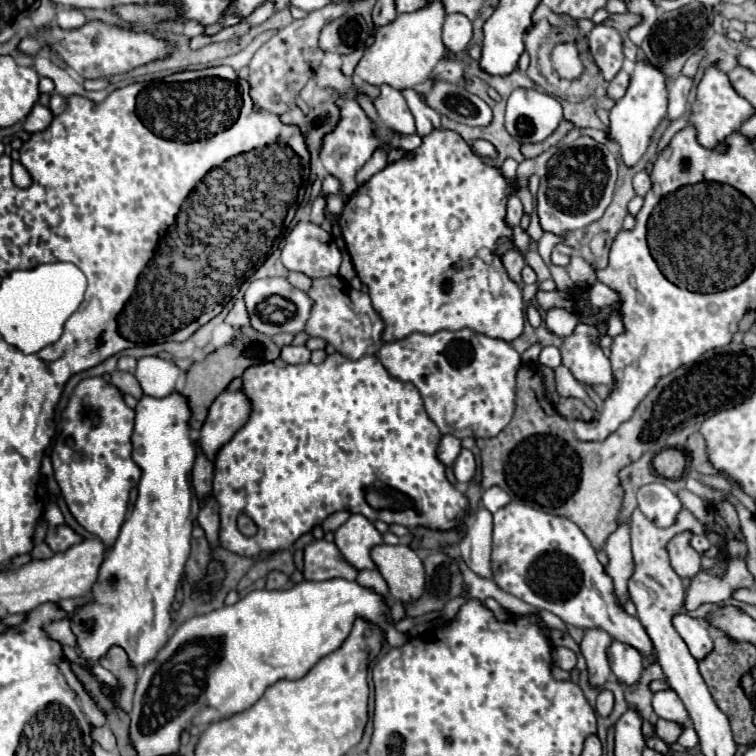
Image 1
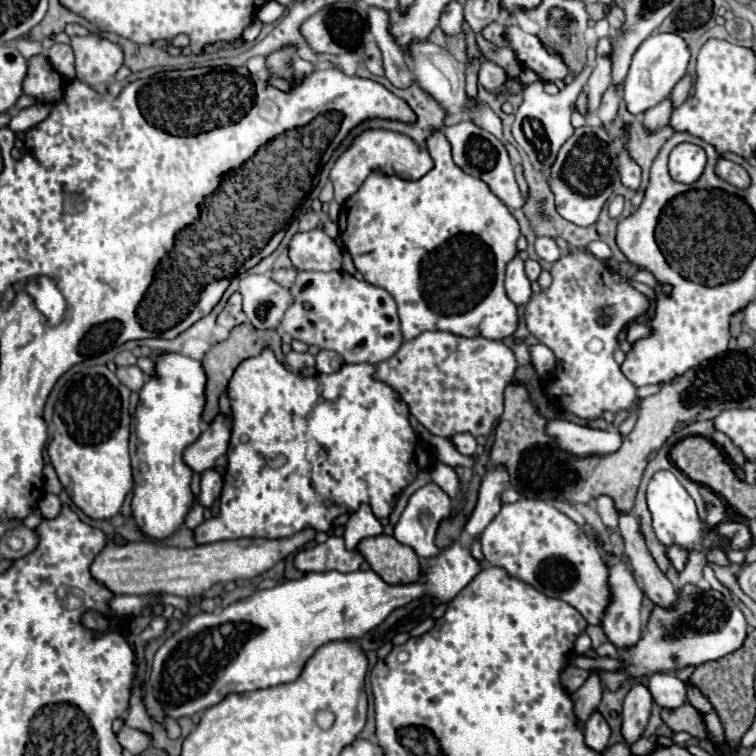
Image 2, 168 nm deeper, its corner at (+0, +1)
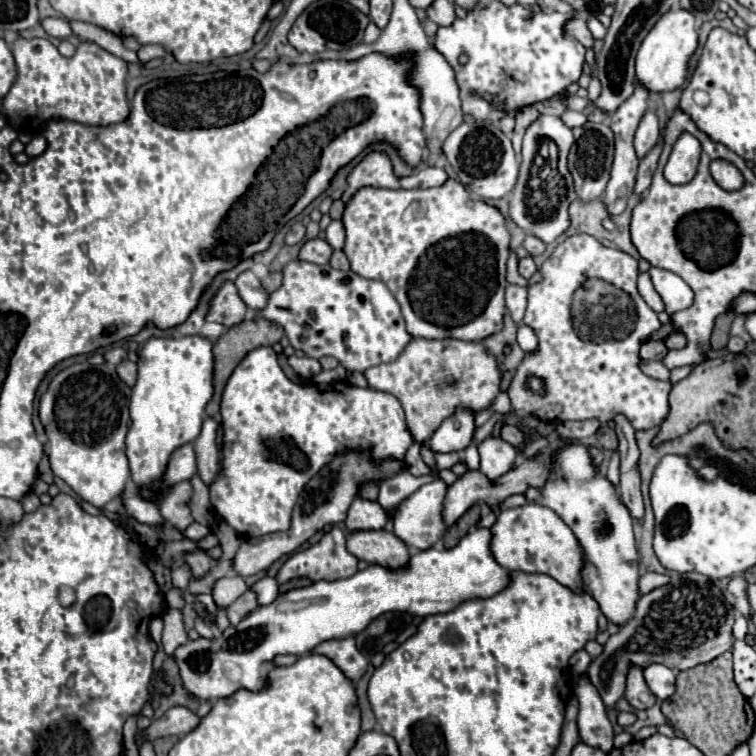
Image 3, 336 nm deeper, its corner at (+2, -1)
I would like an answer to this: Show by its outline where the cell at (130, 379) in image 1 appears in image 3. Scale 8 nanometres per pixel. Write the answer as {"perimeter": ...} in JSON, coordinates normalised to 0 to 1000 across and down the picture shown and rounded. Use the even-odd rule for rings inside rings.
{"perimeter":[[[172,476],[159,479],[159,481],[153,484],[153,492],[156,492],[156,497],[159,497],[169,511],[177,511],[177,505],[180,505],[180,481],[177,481],[177,479],[172,479]]]}

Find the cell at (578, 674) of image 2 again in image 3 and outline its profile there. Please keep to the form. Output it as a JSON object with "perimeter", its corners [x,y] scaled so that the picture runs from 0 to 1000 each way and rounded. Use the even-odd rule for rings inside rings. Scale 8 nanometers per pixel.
{"perimeter":[[[907,765],[892,767],[876,778],[862,780],[860,786],[847,788],[836,820],[831,820],[817,833],[817,839],[804,844],[804,849],[799,852],[799,862],[783,873],[772,894],[780,897],[780,902],[788,907],[802,937],[810,937],[817,929],[817,923],[825,918],[828,892],[833,881],[854,884],[860,878],[878,878],[889,886],[910,886],[910,884],[918,884],[921,878],[939,876],[971,854],[968,825],[971,825],[971,802],[963,799],[963,794],[958,791],[950,775],[944,775],[939,767],[923,767],[923,770],[907,767]]]}

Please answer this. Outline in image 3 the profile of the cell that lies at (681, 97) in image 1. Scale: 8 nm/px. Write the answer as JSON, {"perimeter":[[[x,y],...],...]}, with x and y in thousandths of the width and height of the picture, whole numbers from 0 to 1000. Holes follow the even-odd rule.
{"perimeter":[[[860,143],[847,164],[844,164],[844,172],[841,172],[841,180],[839,180],[839,196],[841,196],[841,204],[844,209],[852,209],[852,204],[868,190],[873,180],[873,164],[870,164],[870,153],[868,148]]]}

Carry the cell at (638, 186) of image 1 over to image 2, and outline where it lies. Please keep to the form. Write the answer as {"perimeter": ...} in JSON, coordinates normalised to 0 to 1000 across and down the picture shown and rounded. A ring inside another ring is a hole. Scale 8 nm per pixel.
{"perimeter":[[[833,209],[817,212],[817,233],[828,249],[833,249],[833,251],[847,249],[847,220],[839,212],[833,212]]]}

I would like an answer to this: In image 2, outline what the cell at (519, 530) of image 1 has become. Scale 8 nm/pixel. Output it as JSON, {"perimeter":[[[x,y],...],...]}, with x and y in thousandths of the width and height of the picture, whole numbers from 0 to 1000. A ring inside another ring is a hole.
{"perimeter":[[[712,659],[667,667],[638,704],[635,717],[646,746],[672,754],[675,762],[714,778],[722,788],[757,799],[778,825],[796,823],[799,804],[804,802],[804,751],[799,751],[794,725],[778,714],[775,704],[759,688],[730,667]]]}

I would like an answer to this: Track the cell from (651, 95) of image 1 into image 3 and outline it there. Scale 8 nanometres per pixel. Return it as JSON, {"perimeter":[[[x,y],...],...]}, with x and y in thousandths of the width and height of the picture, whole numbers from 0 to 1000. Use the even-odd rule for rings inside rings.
{"perimeter":[[[892,13],[878,19],[870,32],[852,50],[844,74],[841,74],[841,106],[839,111],[854,114],[860,124],[889,122],[907,108],[910,101],[910,79],[923,61],[923,42],[918,32],[918,21],[907,13]]]}

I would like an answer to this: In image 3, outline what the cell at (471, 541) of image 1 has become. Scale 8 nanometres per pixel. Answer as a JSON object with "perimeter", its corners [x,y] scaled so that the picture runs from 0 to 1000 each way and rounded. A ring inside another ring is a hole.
{"perimeter":[[[643,579],[635,590],[635,624],[656,638],[664,627],[675,624],[683,614],[683,595],[664,579]]]}

